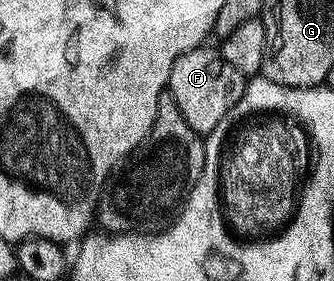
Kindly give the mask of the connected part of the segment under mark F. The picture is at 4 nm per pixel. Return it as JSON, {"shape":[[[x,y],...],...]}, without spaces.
{"shape":[[[203,45],[194,47],[191,51],[186,51],[178,56],[170,70],[168,93],[176,101],[176,105],[184,113],[184,119],[192,125],[192,129],[196,129],[196,133],[200,136],[209,137],[222,122],[227,122],[232,105],[236,105],[240,101],[247,82],[247,76],[242,75],[240,69],[236,69],[235,66],[228,65],[228,61],[224,61],[221,50],[214,48],[213,51],[210,45]]]}

